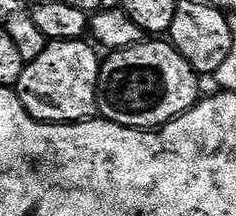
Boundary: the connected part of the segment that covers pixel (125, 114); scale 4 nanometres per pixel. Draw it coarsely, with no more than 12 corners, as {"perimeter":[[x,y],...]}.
{"perimeter":[[170,40],[102,58],[98,116],[158,131],[200,101]]}

